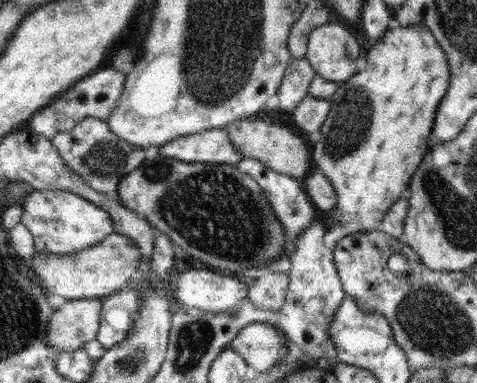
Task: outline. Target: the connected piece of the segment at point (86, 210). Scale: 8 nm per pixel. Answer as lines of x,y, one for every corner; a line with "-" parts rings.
33,190
25,196
21,223
34,237
34,250
53,254
67,254
97,244
114,232
109,212
71,191

